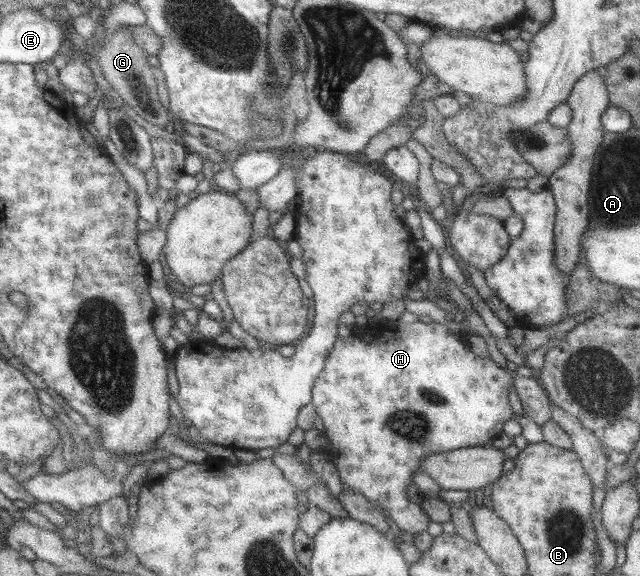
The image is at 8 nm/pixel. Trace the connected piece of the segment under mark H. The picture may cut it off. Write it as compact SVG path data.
M417 320L400 325L389 341L385 337L381 339L381 335L373 341L365 341L356 333L347 339L337 337L312 387L313 401L310 402L324 425L323 442L317 450L325 452L336 465L342 485L365 496L403 531L403 535L426 531L427 514L419 504L407 500L405 487L413 484L411 474L419 468L423 456L490 445L502 433L503 423L513 415L507 401L509 387L513 388L512 377L502 363L493 356L477 357L444 325L435 322L425 324Z

